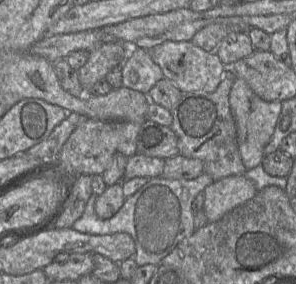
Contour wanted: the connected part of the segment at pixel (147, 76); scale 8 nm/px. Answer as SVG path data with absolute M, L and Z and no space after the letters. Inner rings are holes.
M132 47L129 50L129 53L126 57L126 60L121 66L122 71L122 86L127 87L133 90L142 92L143 94L148 95L152 87L161 79L165 78L162 69L160 66L153 61L148 50L141 47ZM135 71L138 74L138 82L133 83L130 81L130 73Z

